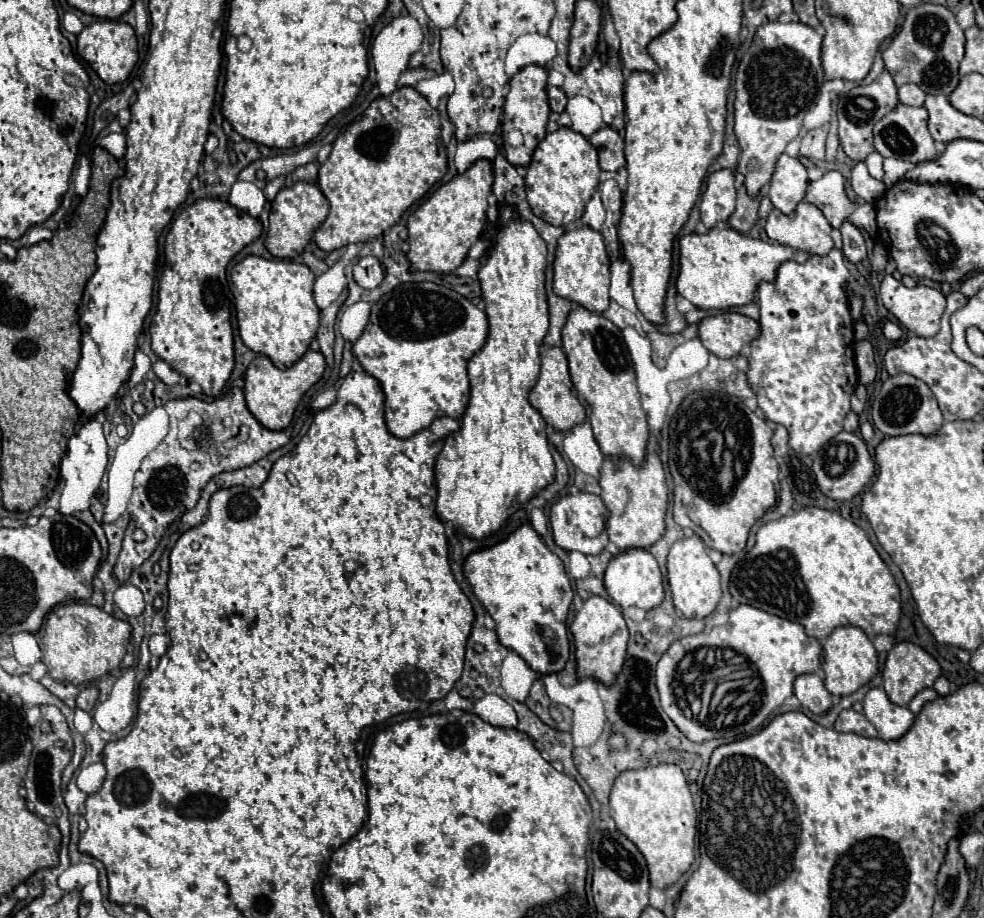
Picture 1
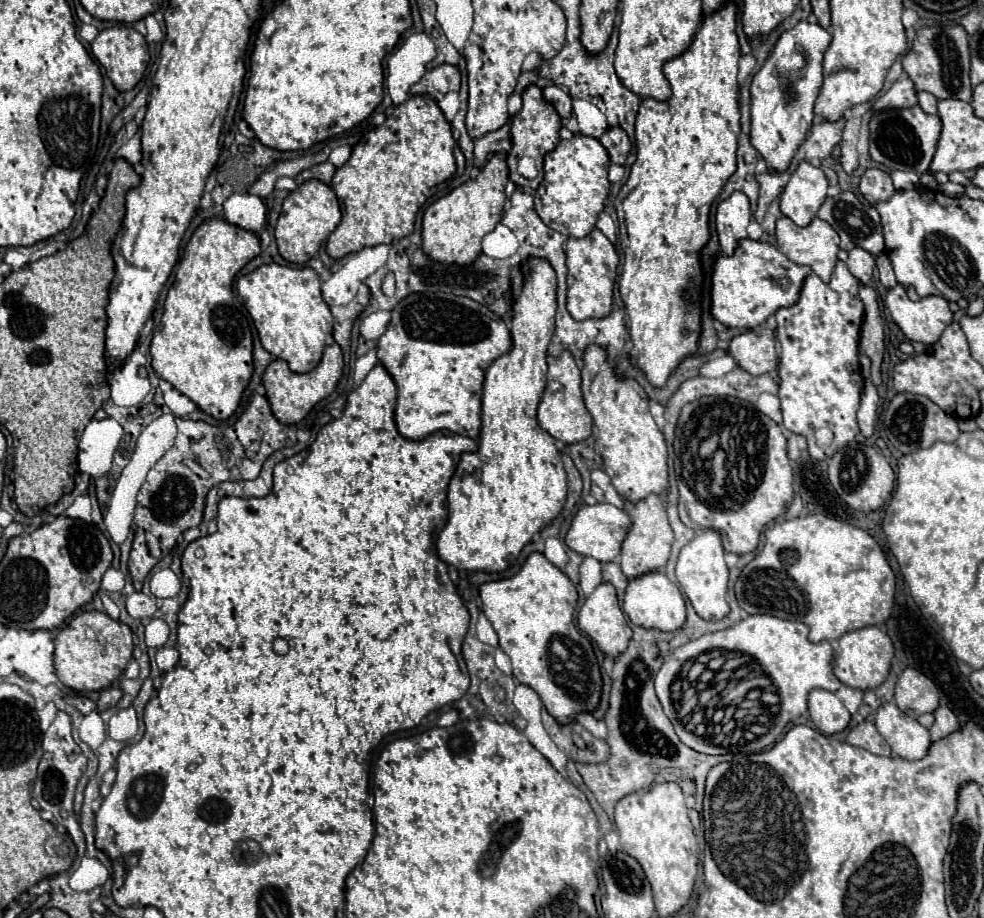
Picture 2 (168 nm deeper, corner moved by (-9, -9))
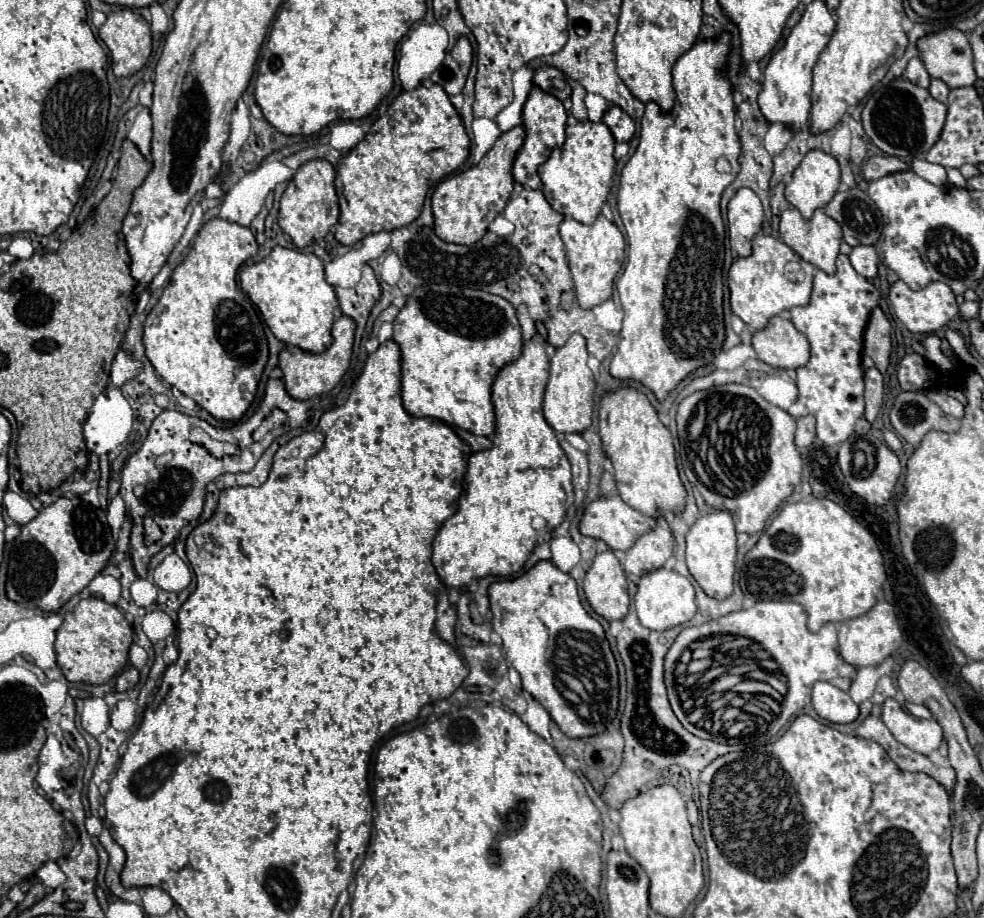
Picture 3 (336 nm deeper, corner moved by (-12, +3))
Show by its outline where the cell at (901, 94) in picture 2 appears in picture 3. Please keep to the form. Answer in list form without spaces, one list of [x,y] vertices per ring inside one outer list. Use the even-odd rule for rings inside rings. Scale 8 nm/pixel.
[[[912,58],[908,62],[902,78],[912,80],[914,84],[920,84],[922,88],[928,88],[930,86],[930,74],[928,74],[928,70],[926,70],[926,66],[924,66],[924,62],[920,58]]]

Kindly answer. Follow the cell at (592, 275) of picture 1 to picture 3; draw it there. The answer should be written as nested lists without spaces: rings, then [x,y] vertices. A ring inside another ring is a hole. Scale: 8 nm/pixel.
[[[602,214],[594,220],[594,224],[582,224],[574,218],[566,218],[560,224],[560,236],[566,246],[566,256],[570,264],[570,272],[574,278],[576,296],[582,308],[594,308],[612,298],[614,278],[624,262],[626,240],[614,222],[606,220]]]

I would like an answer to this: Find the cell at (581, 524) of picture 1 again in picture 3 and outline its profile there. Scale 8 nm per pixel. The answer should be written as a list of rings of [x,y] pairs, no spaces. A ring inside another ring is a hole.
[[[620,496],[594,500],[586,506],[580,532],[604,540],[612,550],[626,552],[640,536],[652,532],[654,520],[630,508]]]

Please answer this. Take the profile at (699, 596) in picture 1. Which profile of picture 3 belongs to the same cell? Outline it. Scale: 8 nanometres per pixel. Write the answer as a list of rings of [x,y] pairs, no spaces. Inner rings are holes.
[[[714,510],[700,516],[686,534],[686,564],[694,580],[712,598],[728,598],[734,588],[736,572],[736,530],[734,518],[726,510]]]

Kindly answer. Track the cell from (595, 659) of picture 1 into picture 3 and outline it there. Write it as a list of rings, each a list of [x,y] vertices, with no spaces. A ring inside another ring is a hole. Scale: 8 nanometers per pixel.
[[[614,550],[596,554],[584,578],[584,594],[606,620],[620,620],[628,614],[628,580]]]

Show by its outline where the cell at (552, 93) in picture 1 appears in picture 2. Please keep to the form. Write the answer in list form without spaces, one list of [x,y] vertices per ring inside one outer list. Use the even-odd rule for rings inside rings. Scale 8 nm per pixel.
[[[547,86],[547,88],[543,88],[543,96],[549,104],[555,106],[555,110],[559,112],[561,118],[571,116],[571,96],[565,90],[561,90],[559,86]]]

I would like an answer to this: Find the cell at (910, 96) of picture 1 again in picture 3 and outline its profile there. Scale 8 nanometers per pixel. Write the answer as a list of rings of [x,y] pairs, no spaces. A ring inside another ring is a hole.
[[[932,80],[932,84],[930,84],[930,94],[936,98],[936,100],[940,100],[940,102],[948,102],[948,92],[950,92],[950,88],[942,82],[942,80]]]

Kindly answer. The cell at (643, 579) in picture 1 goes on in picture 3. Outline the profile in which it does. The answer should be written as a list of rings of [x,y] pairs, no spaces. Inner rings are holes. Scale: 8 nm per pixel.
[[[660,568],[654,572],[648,572],[640,578],[638,582],[638,592],[634,598],[636,610],[638,610],[638,618],[640,622],[650,628],[650,630],[670,630],[674,626],[686,624],[694,614],[696,614],[696,598],[694,598],[694,586],[690,584],[688,578],[680,576],[678,572]]]

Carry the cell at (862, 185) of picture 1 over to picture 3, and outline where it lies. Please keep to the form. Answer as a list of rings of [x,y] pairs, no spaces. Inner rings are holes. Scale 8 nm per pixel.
[[[872,156],[872,158],[868,158],[864,162],[862,172],[864,172],[864,178],[868,182],[872,182],[872,180],[878,180],[878,178],[882,178],[886,174],[902,172],[902,170],[908,170],[908,168],[910,166],[904,160],[896,158],[896,156]]]

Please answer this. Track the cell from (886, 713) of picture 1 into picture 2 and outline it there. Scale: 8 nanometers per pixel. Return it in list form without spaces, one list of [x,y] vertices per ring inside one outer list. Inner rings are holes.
[[[895,702],[879,706],[875,728],[887,740],[895,756],[905,760],[919,760],[929,750],[929,730],[921,726],[917,718],[901,712]]]

